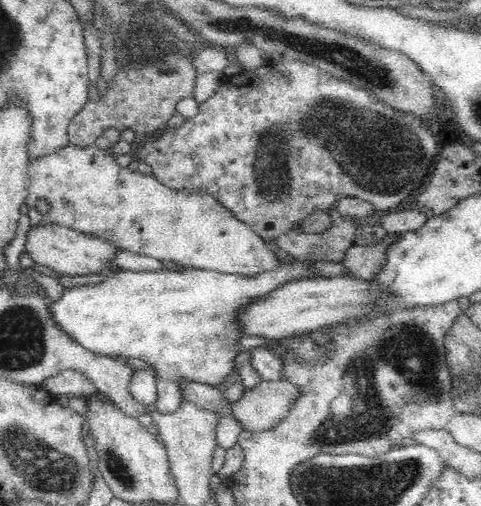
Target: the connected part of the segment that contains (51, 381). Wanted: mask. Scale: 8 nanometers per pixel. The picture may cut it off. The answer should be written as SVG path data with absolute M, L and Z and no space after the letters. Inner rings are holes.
M64 370L56 376L46 378L42 386L53 397L67 395L76 403L92 395L96 388L89 378L86 378L79 370Z

